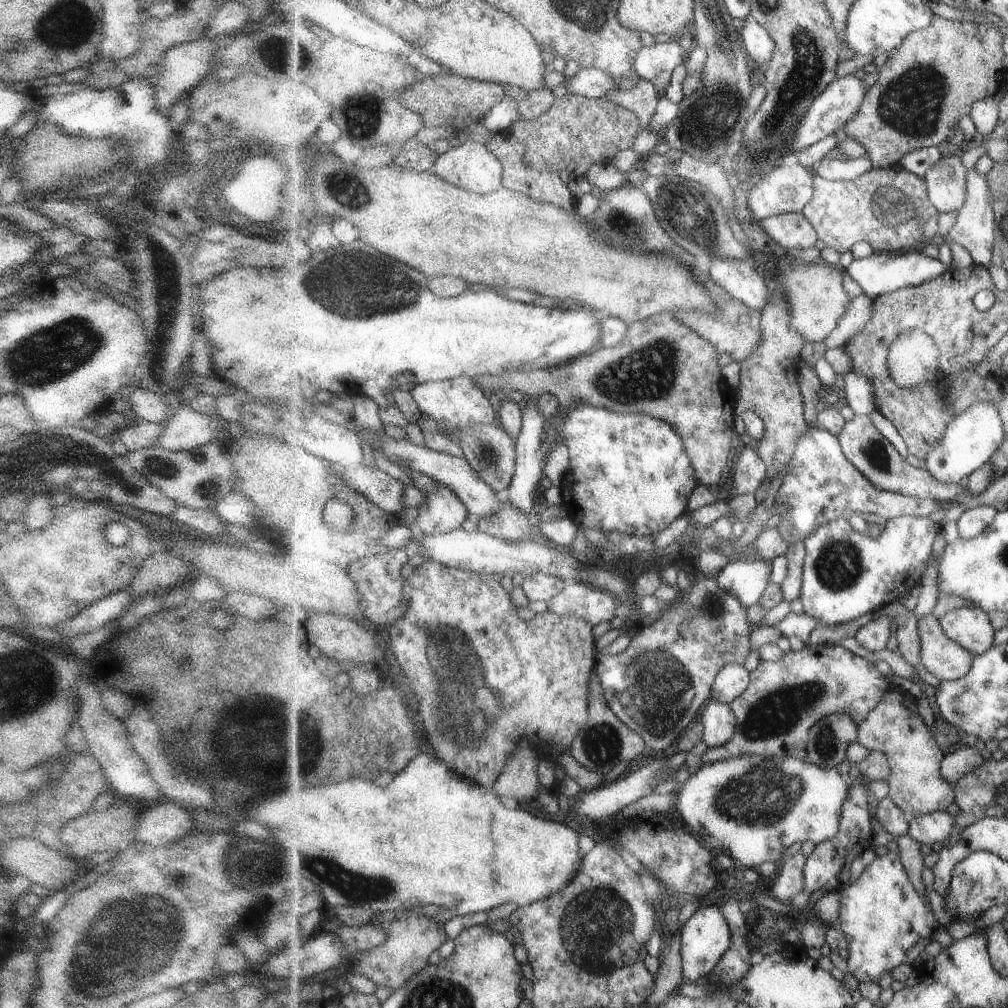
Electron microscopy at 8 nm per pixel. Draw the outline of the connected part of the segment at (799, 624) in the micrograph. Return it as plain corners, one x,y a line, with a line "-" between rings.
789,612
782,621
775,624
773,629
784,634
790,642
791,650
798,651
808,643
813,630
821,625
824,623
807,613

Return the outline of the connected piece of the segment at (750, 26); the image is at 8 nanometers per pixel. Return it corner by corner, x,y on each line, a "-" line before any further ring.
749,17
745,20
744,27
741,28
740,33
745,48
750,54
751,62
755,62
753,66
759,68
760,65
765,70
776,46
770,32
763,28
759,21

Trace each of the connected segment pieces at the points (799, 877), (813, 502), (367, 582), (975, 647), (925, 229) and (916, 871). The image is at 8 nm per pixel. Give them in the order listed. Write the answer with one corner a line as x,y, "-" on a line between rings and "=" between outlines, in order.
800,851
792,857
785,858
777,867
772,894
783,903
787,904
806,889
804,866
807,859
808,857
803,856
=
812,426
796,444
793,458
787,463
784,483
778,490
777,504
788,504
791,511
781,517
776,529
790,544
804,541
815,529
839,517
873,513
889,520
901,515
931,516
941,507
937,499
912,497
881,490
869,480
844,454
838,435
819,426
=
387,548
377,554
360,558
349,566
349,574
362,594
362,616
375,629
382,628
385,624
393,626
408,609
408,602
404,599
406,579
401,576
401,568
407,564
409,557
403,548
=
956,607
945,613
940,619
941,626
945,634
955,642
958,642
963,648
970,650
974,656
986,653
993,648
993,638
995,638
995,628
991,624
991,618
987,616
987,611
981,607
=
898,165
884,169
871,169
853,180
831,181
814,175
814,198
802,213
812,222
818,237
827,247
839,253
851,252
861,241
867,241
877,253
908,253
921,248
938,236
941,213
930,201
926,179
=
909,833
897,838
896,842
899,848
899,856
906,868
907,874
910,876
911,882
914,884
917,892
920,892
927,898
925,896
927,890
925,890
925,884
921,880
921,872
925,868
925,864
923,864
923,857
925,855
922,850
923,845

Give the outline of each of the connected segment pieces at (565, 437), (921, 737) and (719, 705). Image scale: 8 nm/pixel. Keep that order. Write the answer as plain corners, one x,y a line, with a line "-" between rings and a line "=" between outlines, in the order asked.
577,403
575,406
567,409
565,415
558,421
557,426
562,442
567,445
570,452
570,467
568,473
561,484
563,493
563,507
566,509
566,516
579,527
587,527
592,529
601,529
604,533
619,532
619,534
637,535
640,537
648,537
665,530
670,524
681,516
688,513
690,498
694,494
694,490
698,488
697,476
695,470
691,466
690,455
687,454
686,446
682,436
675,430
675,427
666,420
657,420
654,416
647,416
643,413
618,413
605,407
598,407
591,403
=
893,688
858,727
857,743
871,751
884,752
888,756
892,768
892,773
887,778
890,782
888,795
906,812
909,818
947,810
953,802
956,802
954,786
942,777
942,760
946,753
933,738
931,730
927,728
925,720
917,711
917,702
913,698
907,698
907,695
899,689
=
711,698
701,710
703,741
708,747
716,747
729,742
736,733
738,722
734,710
727,703

